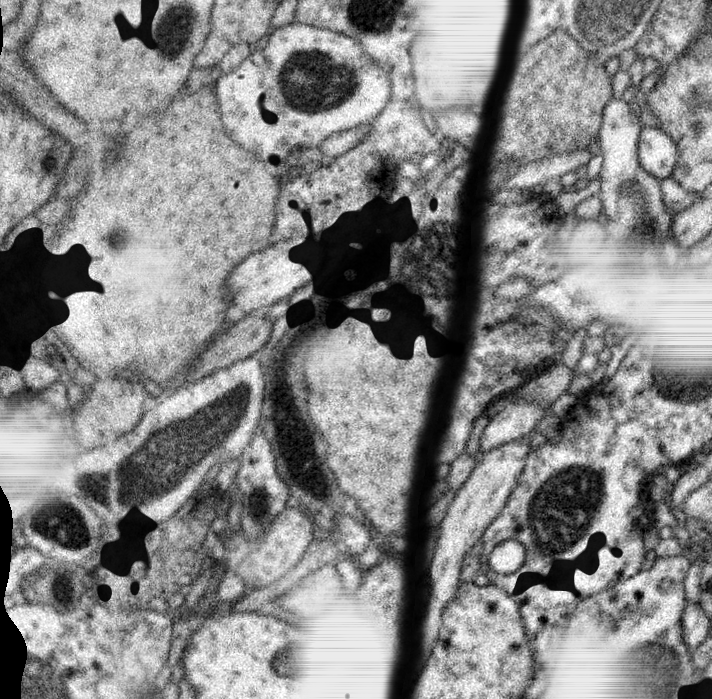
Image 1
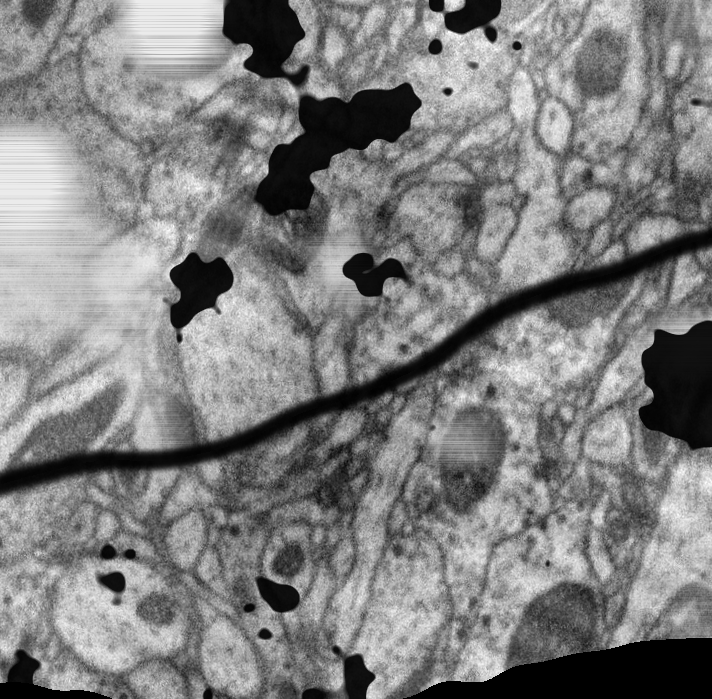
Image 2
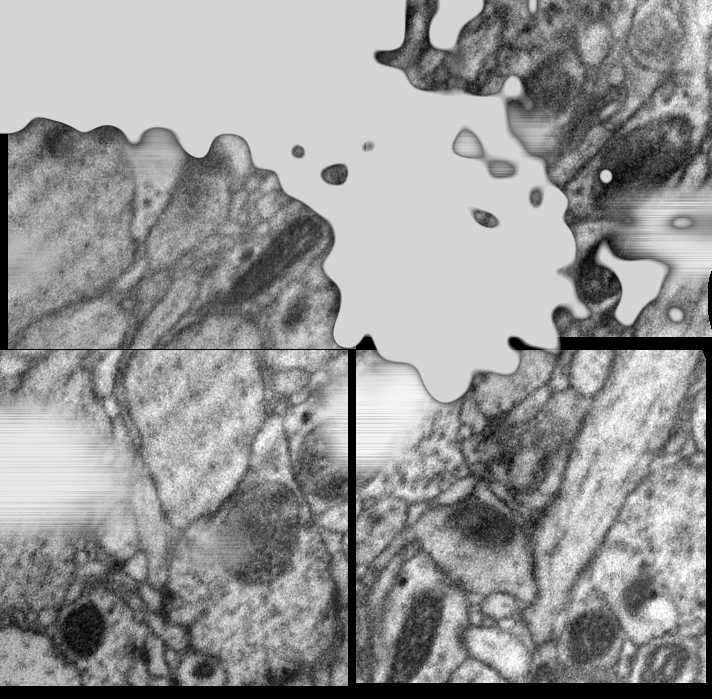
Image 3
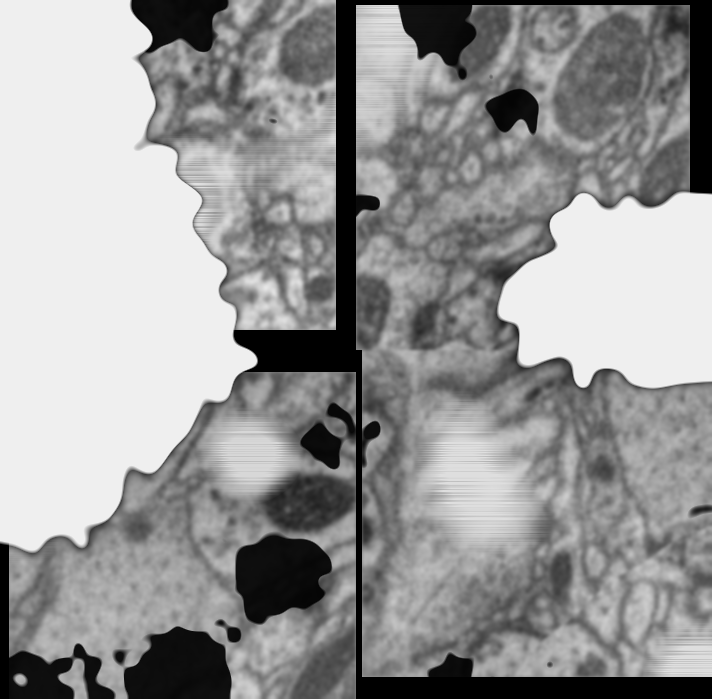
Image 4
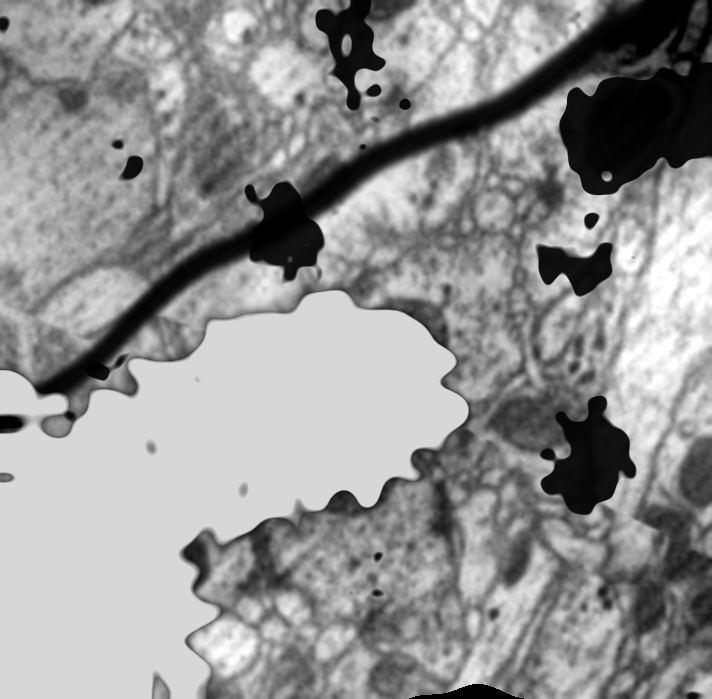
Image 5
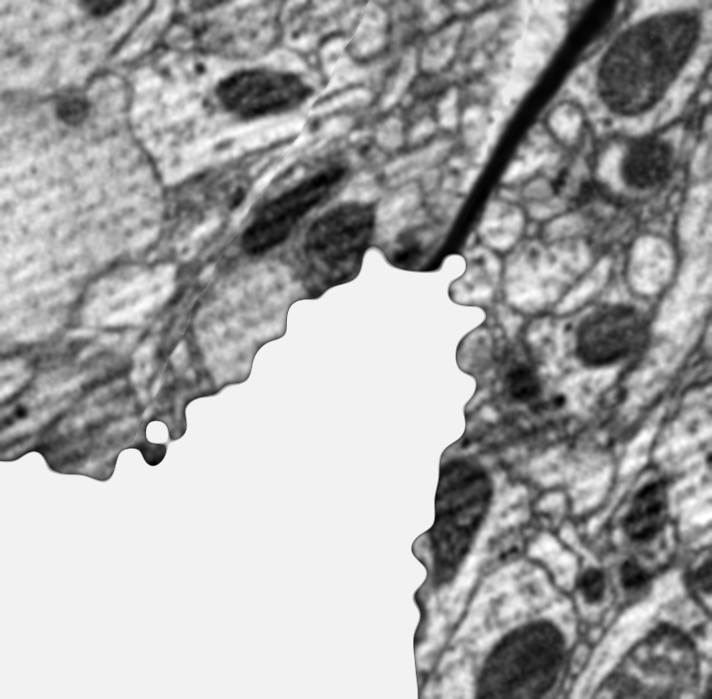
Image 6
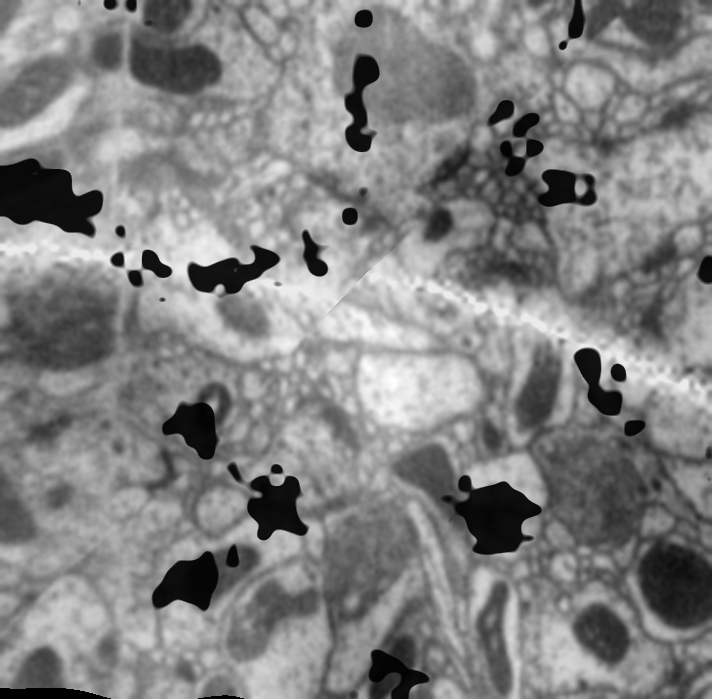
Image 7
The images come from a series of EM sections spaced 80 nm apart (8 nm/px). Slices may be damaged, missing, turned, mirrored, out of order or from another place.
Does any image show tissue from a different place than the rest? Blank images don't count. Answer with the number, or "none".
7

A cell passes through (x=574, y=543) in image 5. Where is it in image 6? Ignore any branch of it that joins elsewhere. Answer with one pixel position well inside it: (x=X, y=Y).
(x=545, y=547)

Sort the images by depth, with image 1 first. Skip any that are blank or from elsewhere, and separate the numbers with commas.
1, 2, 4, 6, 3, 5

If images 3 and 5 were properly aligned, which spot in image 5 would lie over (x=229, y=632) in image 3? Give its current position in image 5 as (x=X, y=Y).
(x=331, y=553)

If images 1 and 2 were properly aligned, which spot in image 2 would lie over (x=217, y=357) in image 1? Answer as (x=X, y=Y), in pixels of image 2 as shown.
(x=97, y=341)

